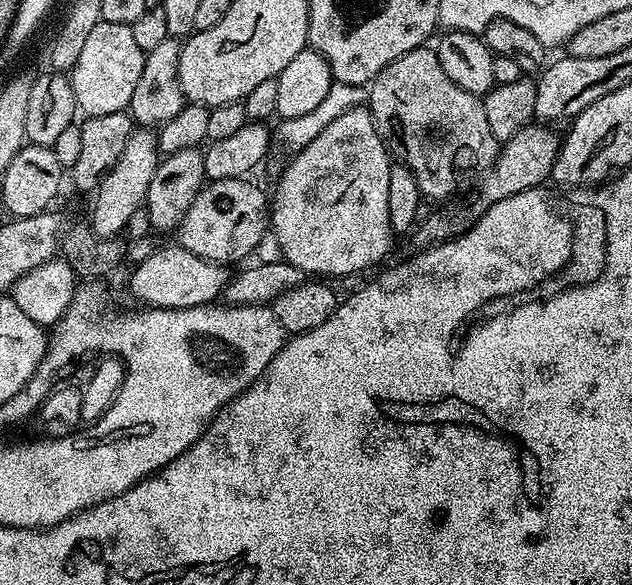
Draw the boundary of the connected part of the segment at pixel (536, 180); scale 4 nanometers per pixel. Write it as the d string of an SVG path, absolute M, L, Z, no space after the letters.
M533 123L522 127L509 141L503 142L496 162L479 178L480 190L473 197L466 198L461 205L452 206L452 203L448 203L437 208L440 209L437 213L429 212L424 220L411 230L413 250L423 251L432 248L433 245L441 245L444 241L451 241L453 237L465 233L494 203L510 199L510 195L518 195L527 189L543 186L544 180L547 182L551 178L552 168L560 150L561 138L558 133L556 137L552 129L555 128L544 123Z

